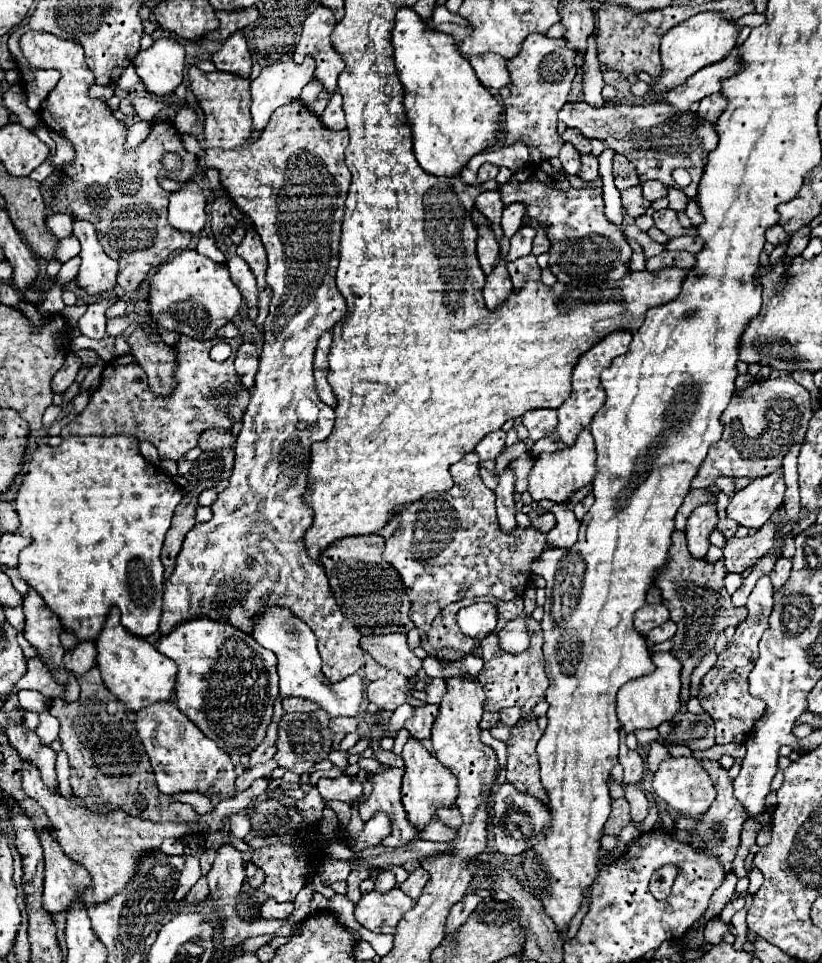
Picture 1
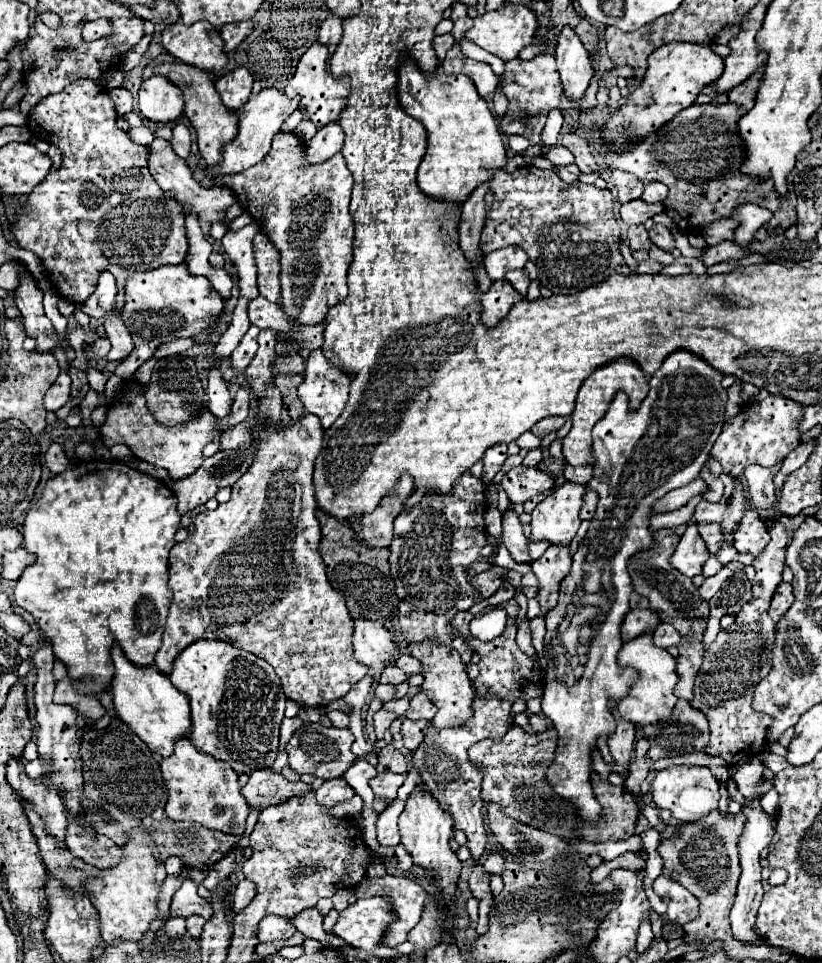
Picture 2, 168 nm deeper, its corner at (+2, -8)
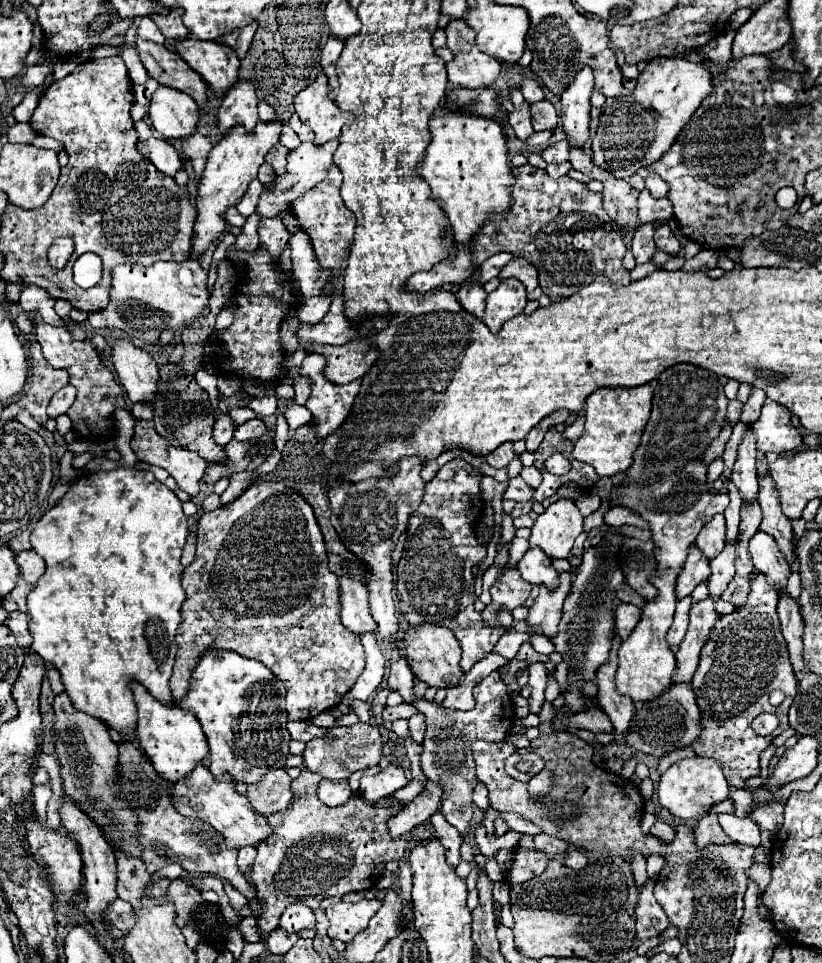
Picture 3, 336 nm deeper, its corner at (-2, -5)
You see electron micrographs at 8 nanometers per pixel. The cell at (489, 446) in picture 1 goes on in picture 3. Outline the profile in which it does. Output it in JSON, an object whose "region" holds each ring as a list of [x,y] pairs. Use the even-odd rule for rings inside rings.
{"region":[[[503,443],[503,445],[499,445],[495,451],[491,451],[485,459],[487,459],[487,463],[489,463],[491,467],[503,469],[503,467],[507,467],[507,463],[509,463],[513,457],[515,457],[515,453],[513,453],[513,443]]]}

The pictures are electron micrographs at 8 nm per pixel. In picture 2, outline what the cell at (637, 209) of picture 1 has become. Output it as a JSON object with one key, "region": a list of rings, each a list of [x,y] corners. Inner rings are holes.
{"region":[[[631,200],[627,204],[621,204],[621,220],[631,226],[631,224],[645,224],[649,218],[653,218],[655,214],[663,212],[663,204],[647,204],[643,200]]]}

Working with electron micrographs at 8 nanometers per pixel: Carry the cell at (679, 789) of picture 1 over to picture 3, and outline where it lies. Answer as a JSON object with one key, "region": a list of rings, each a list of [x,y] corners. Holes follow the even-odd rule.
{"region":[[[693,757],[693,759],[681,759],[673,763],[659,781],[657,797],[661,807],[669,809],[679,819],[699,819],[711,811],[717,803],[725,801],[729,797],[729,783],[721,771],[721,765],[717,761],[711,761],[707,757]]]}

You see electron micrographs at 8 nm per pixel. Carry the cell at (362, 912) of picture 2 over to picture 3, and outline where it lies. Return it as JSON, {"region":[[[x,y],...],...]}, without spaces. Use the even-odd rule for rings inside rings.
{"region":[[[361,899],[359,903],[339,901],[329,907],[325,911],[329,917],[329,939],[339,939],[343,943],[353,941],[359,931],[367,929],[369,919],[379,911],[379,907],[379,899]]]}

